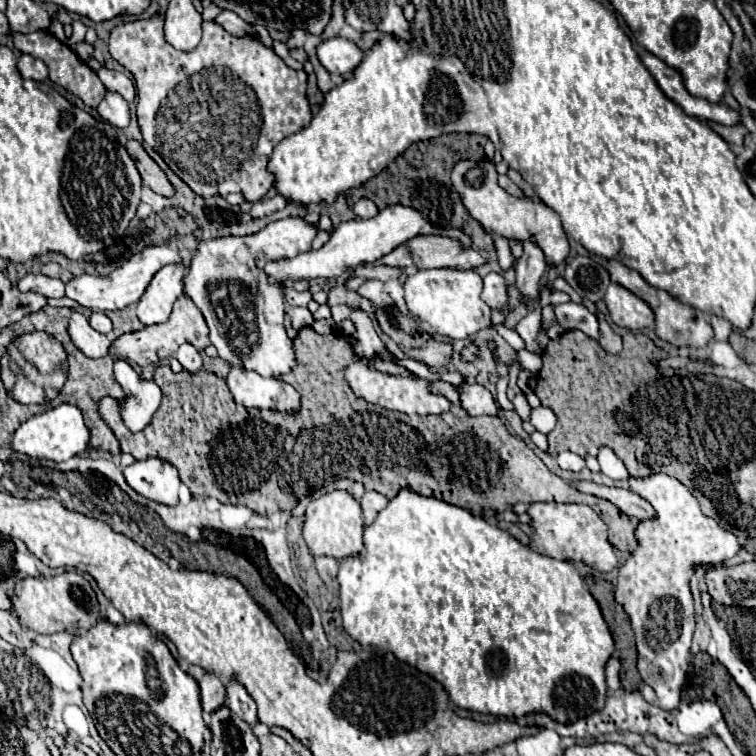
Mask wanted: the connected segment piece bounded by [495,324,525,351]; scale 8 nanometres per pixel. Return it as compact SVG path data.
M504 324L496 327L495 330L515 351L525 349L525 344L516 331L506 328Z

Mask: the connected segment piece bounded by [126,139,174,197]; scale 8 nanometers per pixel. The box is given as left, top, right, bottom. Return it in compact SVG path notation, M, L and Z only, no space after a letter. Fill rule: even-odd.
M130 139L130 141L126 143L126 151L128 151L130 157L134 159L136 169L138 169L140 175L142 175L142 185L150 187L154 193L164 195L164 197L172 197L172 195L174 195L174 187L168 183L164 171L148 157L148 153L144 151L144 147L142 147L138 141Z

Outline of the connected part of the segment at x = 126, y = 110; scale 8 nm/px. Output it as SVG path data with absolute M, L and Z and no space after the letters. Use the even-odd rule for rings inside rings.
M106 93L106 97L98 105L98 113L102 119L106 119L110 125L118 129L128 127L130 123L130 105L118 93Z

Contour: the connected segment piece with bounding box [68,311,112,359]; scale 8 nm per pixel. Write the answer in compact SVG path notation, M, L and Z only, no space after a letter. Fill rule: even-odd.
M74 311L72 319L70 319L70 329L68 331L70 331L70 337L72 337L74 345L86 357L98 359L98 357L106 357L108 355L108 349L110 349L112 341L106 335L94 331L84 315L80 315L80 313Z

